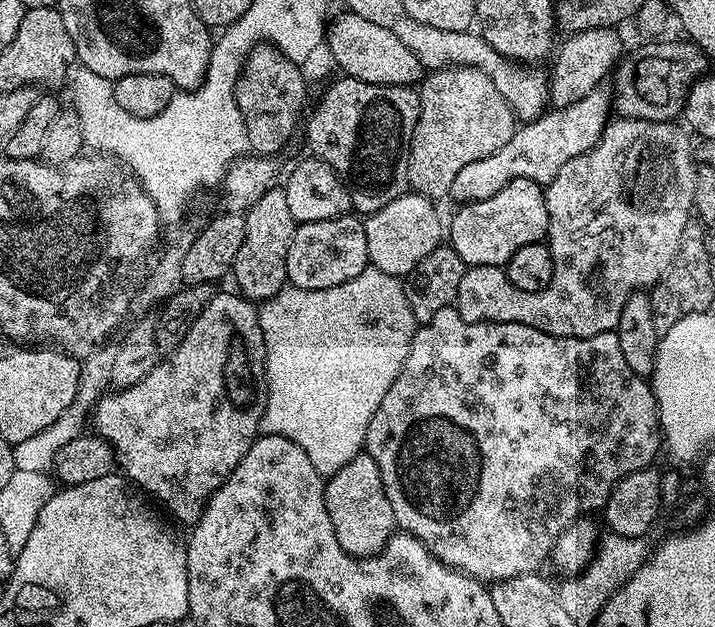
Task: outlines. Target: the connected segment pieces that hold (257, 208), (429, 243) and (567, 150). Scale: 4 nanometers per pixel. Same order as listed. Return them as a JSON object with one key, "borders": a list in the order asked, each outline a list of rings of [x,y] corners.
{"borders":[[[[273,186],[268,189],[258,202],[254,202],[244,213],[246,238],[242,238],[242,247],[234,258],[230,269],[231,279],[236,279],[235,287],[239,295],[253,302],[263,302],[273,292],[285,287],[286,254],[290,250],[290,242],[296,233],[297,221],[294,214],[290,214],[283,187]]],[[[405,194],[382,206],[382,210],[371,213],[363,221],[369,265],[391,276],[409,276],[414,266],[418,266],[418,262],[430,254],[430,250],[441,247],[442,224],[440,228],[440,216],[436,213],[436,207],[427,196]]],[[[601,86],[570,106],[545,111],[536,120],[521,123],[502,150],[490,154],[490,158],[478,158],[478,162],[470,162],[470,166],[454,177],[451,199],[456,199],[457,205],[482,202],[518,178],[526,178],[541,186],[548,185],[558,170],[570,162],[570,158],[578,158],[578,154],[586,154],[586,150],[596,145],[604,127],[610,122],[613,108],[614,101],[609,89]]]]}

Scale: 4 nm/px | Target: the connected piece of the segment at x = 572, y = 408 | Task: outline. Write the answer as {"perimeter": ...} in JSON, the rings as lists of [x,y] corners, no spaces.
{"perimeter":[[[451,307],[438,310],[438,314],[421,323],[412,335],[406,362],[401,364],[400,373],[370,418],[363,451],[378,466],[384,493],[386,498],[390,498],[390,510],[394,510],[399,531],[418,538],[430,554],[457,572],[465,572],[481,582],[495,582],[531,572],[539,573],[552,553],[558,534],[575,520],[592,514],[588,512],[599,513],[617,482],[629,472],[649,467],[656,451],[659,453],[661,448],[659,410],[651,383],[630,370],[622,355],[622,346],[618,346],[615,331],[594,334],[590,338],[551,336],[542,330],[534,330],[534,326],[522,326],[518,322],[466,322],[455,307]]]}

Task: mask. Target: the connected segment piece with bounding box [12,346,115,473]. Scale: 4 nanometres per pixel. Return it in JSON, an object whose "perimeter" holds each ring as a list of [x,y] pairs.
{"perimeter":[[[99,347],[81,361],[78,392],[74,396],[74,400],[66,406],[66,409],[62,410],[62,414],[50,426],[38,431],[33,437],[26,438],[25,441],[13,445],[12,453],[14,454],[16,469],[47,473],[55,463],[58,450],[83,433],[85,429],[83,426],[84,424],[87,425],[91,411],[95,408],[97,401],[111,387],[110,375],[112,363],[114,362],[114,352],[113,347]]]}

